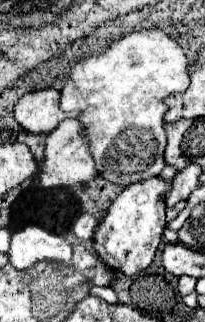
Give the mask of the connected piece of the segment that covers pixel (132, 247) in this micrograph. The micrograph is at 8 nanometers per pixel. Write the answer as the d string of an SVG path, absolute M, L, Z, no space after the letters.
M148 178L136 184L130 184L110 206L108 214L100 220L92 244L96 254L108 264L120 270L126 276L134 276L142 270L146 270L160 246L162 240L162 230L166 228L166 218L164 210L166 204L162 202L162 194L170 190L170 182L162 178Z

